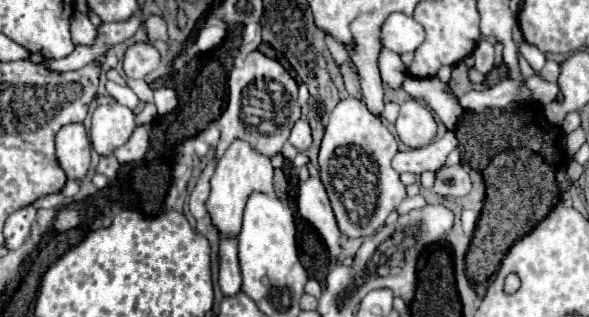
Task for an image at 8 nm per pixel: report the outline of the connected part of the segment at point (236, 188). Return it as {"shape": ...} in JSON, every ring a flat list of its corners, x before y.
{"shape":[[234,141,224,157,218,161,216,171,210,181,211,189,206,208,208,215,212,217,212,225,218,232,225,235,238,236,242,225,242,211,252,193,272,193,272,175,274,169,270,165,270,159,256,153,246,141]]}

